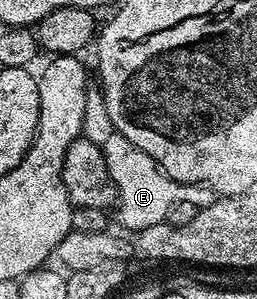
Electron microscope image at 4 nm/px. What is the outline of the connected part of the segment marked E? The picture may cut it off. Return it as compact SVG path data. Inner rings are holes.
M114 134L108 137L108 141L102 146L104 161L108 173L118 190L118 202L116 212L116 223L127 227L130 233L137 233L148 229L148 225L165 223L168 217L168 209L176 205L179 198L185 198L190 191L189 184L177 183L172 177L168 177L158 168L158 163L144 149L136 149L128 137Z

